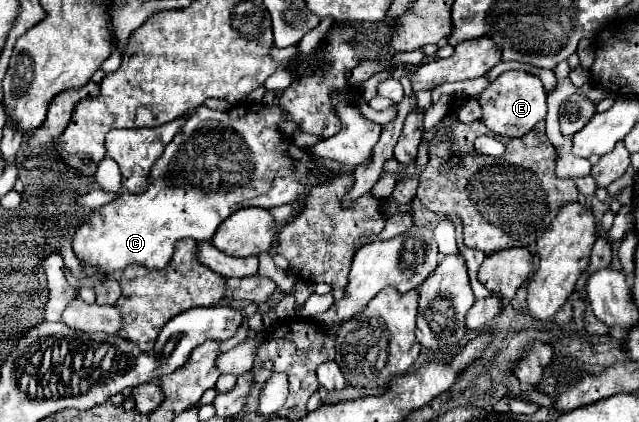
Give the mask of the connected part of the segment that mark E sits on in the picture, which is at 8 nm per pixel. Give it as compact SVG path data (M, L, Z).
M507 71L501 73L485 91L479 93L477 101L481 105L481 121L499 137L521 137L529 133L547 115L547 93L539 77L527 71Z

